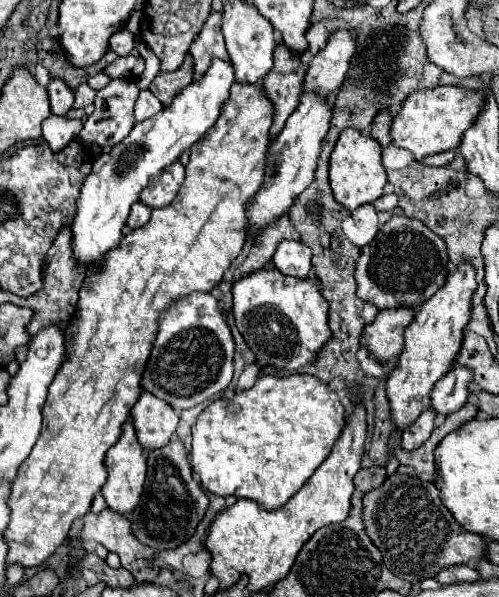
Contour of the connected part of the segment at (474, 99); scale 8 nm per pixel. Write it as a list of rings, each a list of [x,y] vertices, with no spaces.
[[[436,86],[428,90],[416,90],[404,100],[400,114],[392,120],[392,144],[410,150],[416,160],[422,160],[428,154],[458,148],[462,134],[472,126],[474,118],[480,112],[482,100],[482,92],[466,90],[460,86]]]

